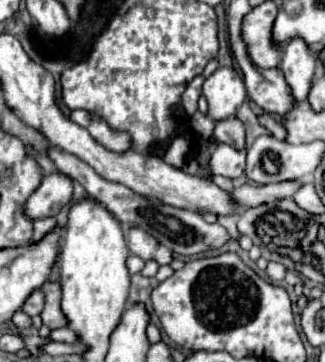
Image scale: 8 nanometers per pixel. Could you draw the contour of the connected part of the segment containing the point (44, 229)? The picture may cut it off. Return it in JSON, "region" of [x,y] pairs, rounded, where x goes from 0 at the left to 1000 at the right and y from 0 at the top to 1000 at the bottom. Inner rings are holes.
{"region":[[[142,602],[129,613],[105,613],[105,646],[98,646],[92,669],[123,669],[166,624],[172,624],[172,602]]]}

